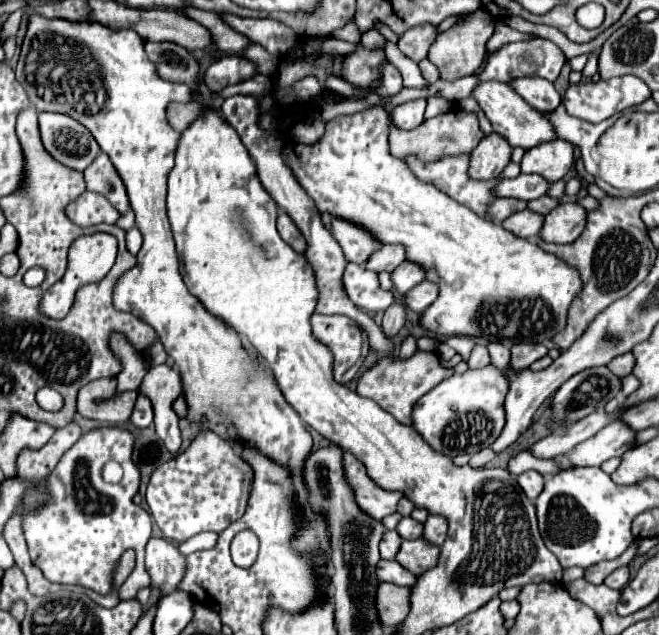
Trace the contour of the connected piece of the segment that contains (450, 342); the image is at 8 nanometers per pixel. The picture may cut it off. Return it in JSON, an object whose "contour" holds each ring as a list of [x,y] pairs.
{"contour":[[[458,335],[448,337],[448,339],[444,339],[442,343],[448,345],[448,347],[452,347],[452,349],[456,349],[456,351],[464,357],[464,361],[468,359],[468,355],[470,355],[470,351],[472,351],[472,347],[474,347],[474,339],[470,339],[470,337],[458,337]]]}

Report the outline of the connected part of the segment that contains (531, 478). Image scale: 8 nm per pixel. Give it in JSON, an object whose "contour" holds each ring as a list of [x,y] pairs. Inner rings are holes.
{"contour":[[[526,471],[526,473],[520,473],[516,479],[518,479],[520,487],[524,489],[524,493],[528,495],[528,499],[536,501],[536,497],[540,495],[540,491],[544,487],[544,477],[538,471]]]}

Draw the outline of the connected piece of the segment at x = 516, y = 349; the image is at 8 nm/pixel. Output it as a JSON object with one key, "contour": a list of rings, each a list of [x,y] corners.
{"contour":[[[520,343],[520,345],[514,345],[510,349],[510,369],[512,371],[524,371],[528,369],[536,359],[544,357],[548,353],[548,349],[540,343],[532,345],[532,343]]]}

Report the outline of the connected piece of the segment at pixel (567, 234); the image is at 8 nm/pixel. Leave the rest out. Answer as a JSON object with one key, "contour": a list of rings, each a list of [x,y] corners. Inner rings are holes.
{"contour":[[[562,203],[546,215],[540,237],[550,243],[572,243],[586,229],[586,215],[580,203]]]}

